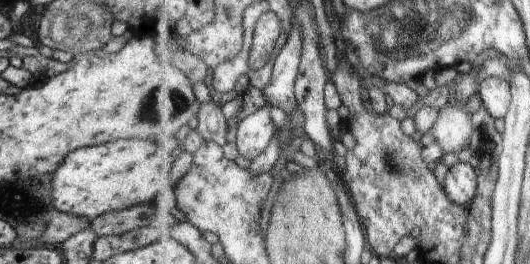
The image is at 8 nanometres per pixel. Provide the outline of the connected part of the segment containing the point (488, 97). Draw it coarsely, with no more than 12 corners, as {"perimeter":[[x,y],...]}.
{"perimeter":[[501,76],[482,80],[483,105],[496,118],[506,118],[514,93]]}

